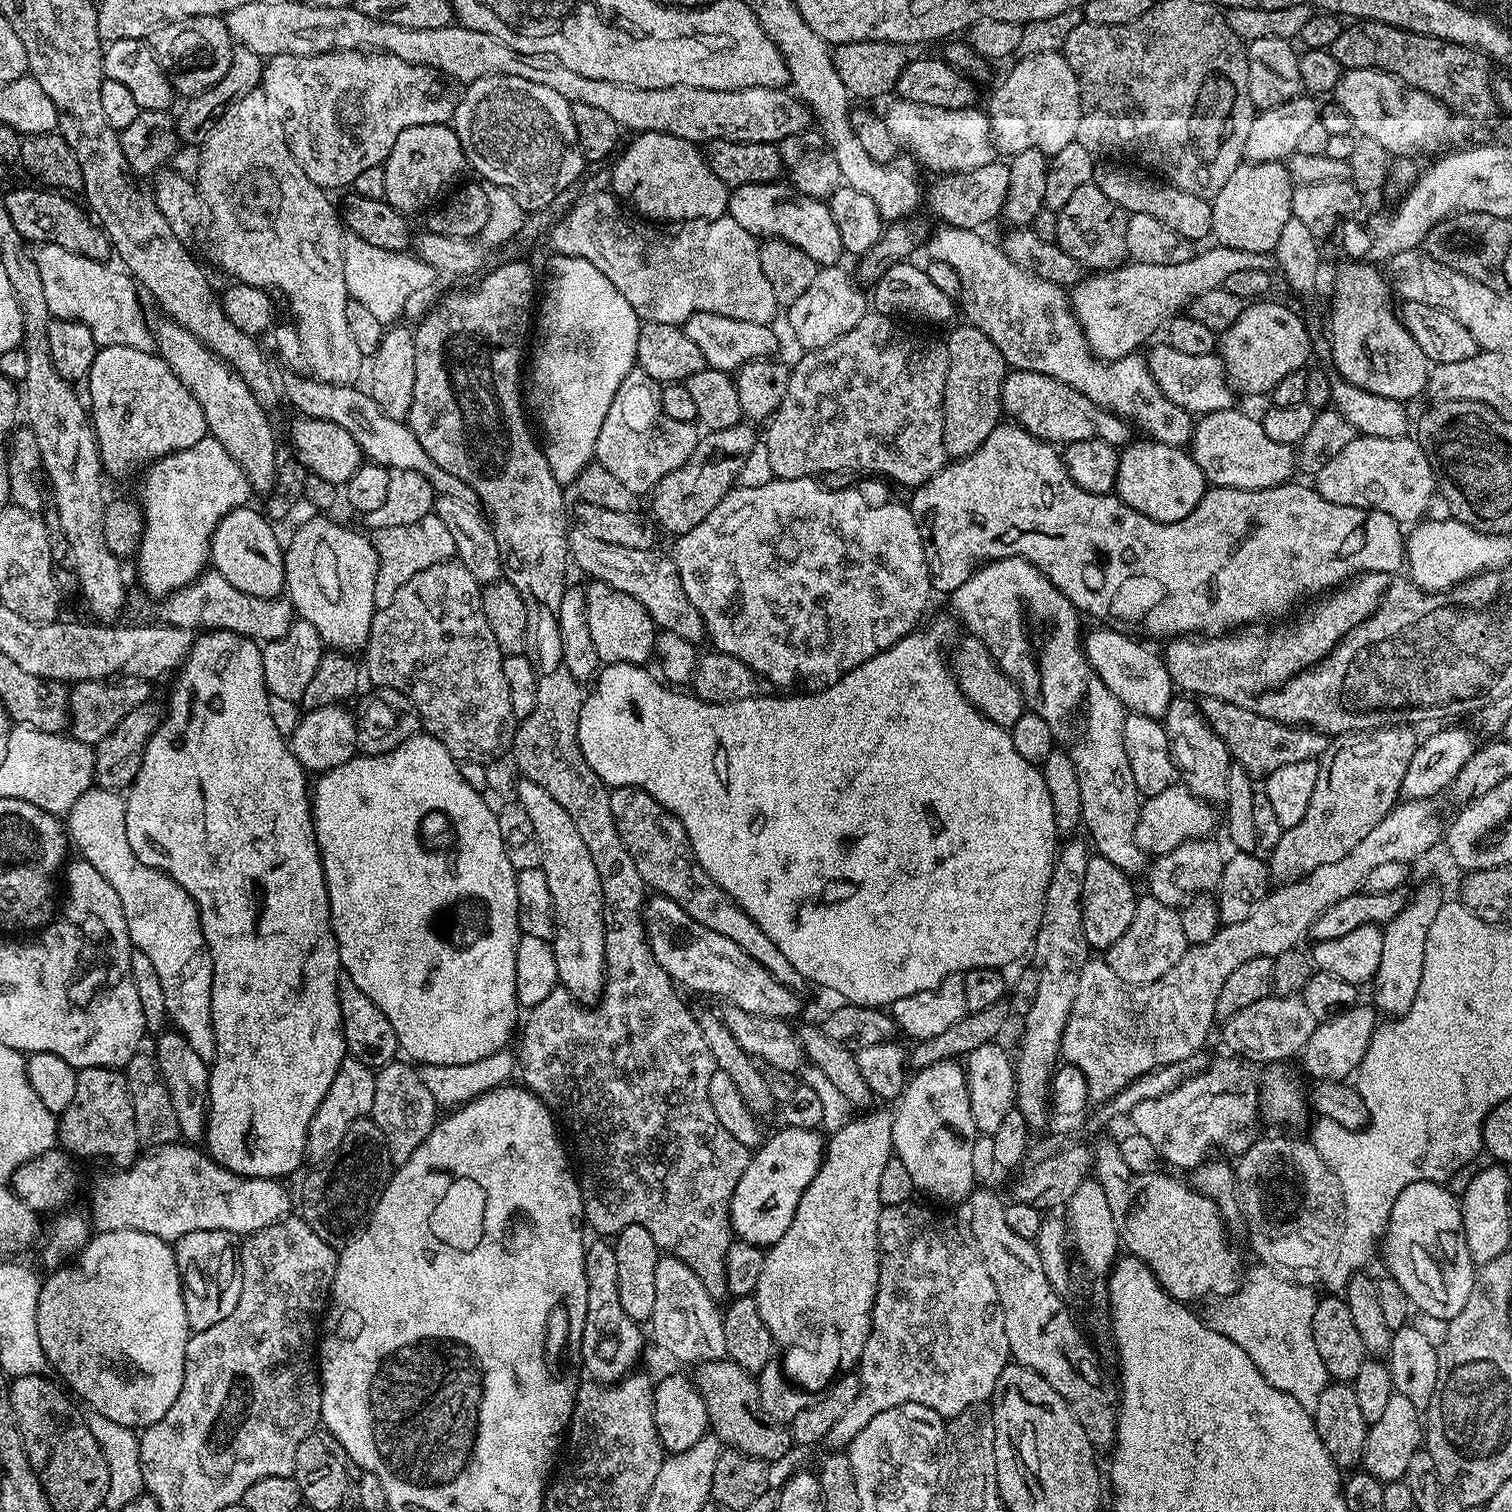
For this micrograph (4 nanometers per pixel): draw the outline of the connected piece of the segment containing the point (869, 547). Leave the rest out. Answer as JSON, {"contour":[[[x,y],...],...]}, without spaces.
{"contour":[[[794,478],[793,480],[772,479],[766,482],[766,486],[750,486],[749,488],[741,488],[739,486],[732,487],[726,494],[726,498],[722,498],[722,502],[718,502],[718,506],[714,506],[714,510],[710,510],[710,514],[706,514],[706,518],[702,518],[702,522],[698,522],[698,526],[694,526],[694,530],[686,530],[686,534],[675,537],[676,552],[674,551],[674,559],[676,569],[682,578],[682,590],[686,590],[686,598],[690,598],[690,602],[694,602],[694,606],[698,610],[698,614],[702,614],[704,626],[706,629],[707,639],[712,640],[711,647],[722,654],[730,654],[734,658],[738,658],[738,662],[746,662],[746,666],[750,666],[750,670],[754,670],[756,675],[768,680],[772,684],[777,684],[777,689],[784,690],[787,684],[796,684],[799,680],[824,680],[820,682],[831,682],[841,680],[846,674],[850,674],[850,670],[854,670],[858,666],[862,666],[862,662],[866,662],[870,658],[874,658],[874,654],[882,654],[882,650],[886,650],[890,646],[894,646],[901,638],[908,636],[921,623],[920,615],[928,608],[928,599],[934,596],[932,586],[932,576],[928,573],[928,563],[926,562],[926,554],[924,553],[924,539],[920,533],[918,522],[914,518],[911,507],[907,503],[904,504],[867,504],[864,496],[860,492],[856,492],[855,487],[843,488],[835,492],[829,488],[825,488],[823,483],[816,478]]]}

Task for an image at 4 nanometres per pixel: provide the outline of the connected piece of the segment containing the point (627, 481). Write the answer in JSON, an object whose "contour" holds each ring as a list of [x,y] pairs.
{"contour":[[[638,366],[630,374],[626,374],[626,378],[622,378],[622,386],[618,386],[614,402],[610,402],[610,410],[602,422],[602,430],[596,443],[595,459],[606,466],[606,470],[610,470],[610,474],[614,474],[614,478],[618,478],[622,486],[626,486],[626,490],[634,494],[648,494],[655,490],[658,482],[666,478],[666,474],[678,470],[678,466],[688,461],[701,437],[701,433],[696,432],[695,423],[674,422],[670,414],[666,414],[666,420],[670,419],[670,424],[666,424],[664,434],[642,434],[642,424],[632,424],[632,402],[650,400],[650,406],[654,406],[648,392],[650,381],[651,378]]]}

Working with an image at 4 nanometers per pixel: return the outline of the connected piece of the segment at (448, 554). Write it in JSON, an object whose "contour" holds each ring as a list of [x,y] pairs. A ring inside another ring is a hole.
{"contour":[[[435,514],[418,522],[410,522],[410,526],[381,528],[375,533],[374,543],[378,554],[378,574],[374,586],[374,602],[377,608],[390,606],[390,602],[394,602],[394,594],[398,594],[398,590],[403,584],[410,582],[414,574],[456,556],[454,538],[445,523]]]}

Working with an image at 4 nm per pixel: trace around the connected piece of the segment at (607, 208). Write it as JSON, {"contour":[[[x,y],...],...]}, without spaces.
{"contour":[[[607,191],[583,197],[550,231],[551,251],[594,262],[594,266],[598,266],[598,270],[618,286],[618,294],[630,302],[634,314],[649,324],[662,322],[682,326],[695,312],[722,314],[731,320],[759,324],[773,323],[778,305],[770,282],[766,282],[766,274],[762,274],[760,244],[757,237],[742,230],[734,218],[725,214],[713,220],[685,220],[677,223],[673,232],[664,233],[643,219],[628,220],[623,210],[621,201]]]}

